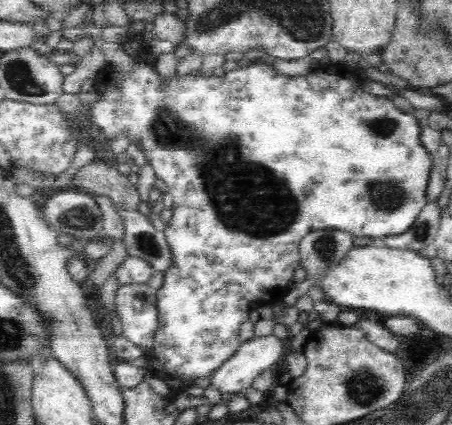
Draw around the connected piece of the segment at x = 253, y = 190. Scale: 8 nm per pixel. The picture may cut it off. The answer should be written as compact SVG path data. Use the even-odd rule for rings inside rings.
M142 46L143 50L135 56L136 68L132 72L119 72L108 66L99 71L96 83L104 93L104 98L94 104L84 106L84 109L89 112L91 123L99 127L109 139L115 137L119 131L125 131L127 135L130 135L130 141L137 139L147 161L156 171L157 178L167 184L166 191L173 196L172 217L164 229L173 259L171 259L171 265L163 271L161 287L155 290L158 325L153 345L147 355L155 363L152 368L154 376L163 379L176 393L195 384L197 379L211 377L213 372L216 372L230 357L235 355L241 344L253 337L254 328L249 325L252 303L268 299L269 296L276 295L279 290L289 287L289 283L293 280L293 273L300 265L298 255L300 242L309 233L331 229L349 233L353 238L379 239L377 243L381 243L385 237L395 237L409 231L423 207L428 203L427 187L433 165L432 159L419 139L419 119L415 115L403 113L397 109L391 96L374 96L366 93L351 74L338 74L330 71L325 74L318 68L303 76L285 76L277 73L270 63L263 63L263 65L255 63L251 67L239 67L225 72L225 75L221 77L175 75L166 86L163 86L153 66L152 46Z

